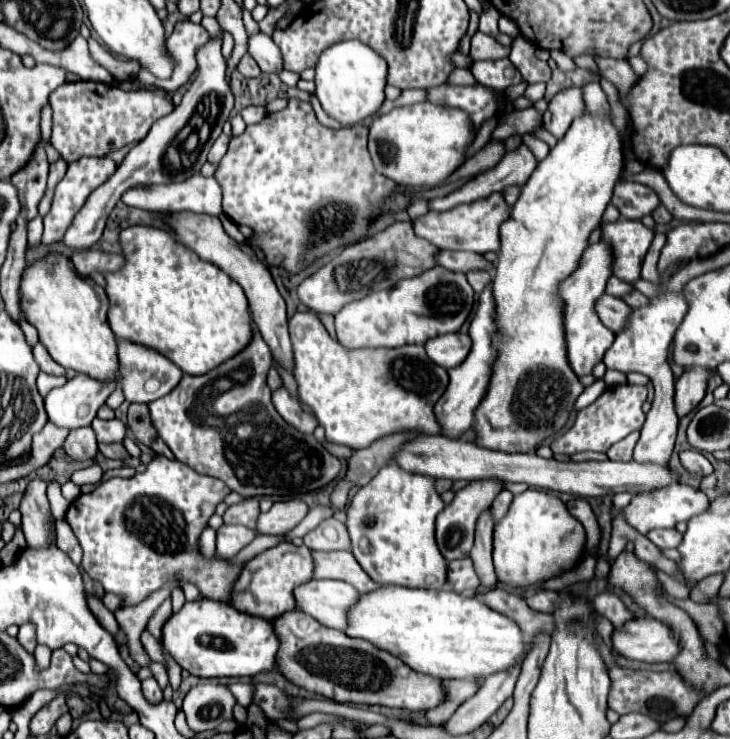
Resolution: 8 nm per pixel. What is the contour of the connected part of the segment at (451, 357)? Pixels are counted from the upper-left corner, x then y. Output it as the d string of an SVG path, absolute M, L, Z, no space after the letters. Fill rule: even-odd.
M461 332L437 336L425 344L425 350L427 350L427 356L435 364L449 370L449 368L459 366L467 358L467 354L471 350L471 338Z

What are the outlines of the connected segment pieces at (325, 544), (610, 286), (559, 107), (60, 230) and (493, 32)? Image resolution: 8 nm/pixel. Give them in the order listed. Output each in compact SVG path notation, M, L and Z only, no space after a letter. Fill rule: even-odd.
M335 518L323 520L305 536L305 546L309 550L351 550L347 526Z
M615 276L609 278L609 282L607 282L607 294L613 294L615 298L623 298L623 296L627 296L627 294L631 294L631 292L633 292L633 286L631 286L631 284L621 282L621 280L615 278Z
M571 86L567 90L561 90L551 102L543 116L543 126L555 136L563 138L569 130L571 122L579 118L579 114L585 114L585 100L583 90L577 86Z
M103 156L103 158L79 158L79 160L69 164L65 178L55 186L51 210L43 218L43 222L45 222L43 242L45 244L53 244L53 242L63 238L63 234L67 232L67 226L71 226L71 218L75 218L75 214L79 212L79 206L83 206L83 202L87 202L91 190L99 188L103 182L107 182L107 178L111 178L111 174L115 174L115 168L117 168L117 164L107 156Z
M489 4L489 10L485 10L483 14L481 14L481 18L479 18L479 30L483 32L483 34L489 34L489 36L497 36L499 34L499 30L497 30L497 20L501 18L501 14Z

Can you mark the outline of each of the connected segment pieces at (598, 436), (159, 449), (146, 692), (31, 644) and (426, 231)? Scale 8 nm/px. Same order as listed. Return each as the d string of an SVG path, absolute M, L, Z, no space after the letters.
M623 384L623 386L607 388L591 406L579 410L577 420L569 432L565 432L561 438L555 438L551 442L553 452L561 452L561 454L577 454L585 450L607 452L615 442L623 440L633 430L641 430L645 422L645 414L641 406L645 400L647 400L647 386Z
M131 404L129 406L129 422L127 426L133 430L135 438L149 446L155 454L163 454L167 458L173 458L173 452L167 448L167 444L157 436L155 428L151 428L149 408L147 404Z
M147 678L147 680L143 680L141 686L143 686L143 696L147 698L147 702L151 702L151 704L159 704L159 702L163 700L163 692L161 692L161 688L159 688L159 684L157 684L155 678Z
M27 622L25 626L21 626L21 628L19 628L17 638L19 638L19 642L21 642L23 646L27 646L27 650L29 650L29 652L33 652L33 650L35 650L37 642L35 642L35 628L31 626L31 622Z
M495 192L489 194L487 198L479 200L479 202L471 202L471 204L463 204L463 206L453 206L451 210L445 212L429 212L421 218L417 218L413 222L415 226L415 234L429 240L433 246L441 248L441 250L469 250L469 252L479 252L485 254L489 250L499 252L499 226L509 218L509 206L507 202L503 202L503 192Z

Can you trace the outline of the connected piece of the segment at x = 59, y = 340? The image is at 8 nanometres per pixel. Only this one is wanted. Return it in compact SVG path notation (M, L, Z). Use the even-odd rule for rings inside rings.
M49 252L29 264L21 278L21 310L37 328L39 342L63 368L89 374L95 380L119 380L117 376L117 338L107 322L107 296L91 278L77 274L71 260Z

